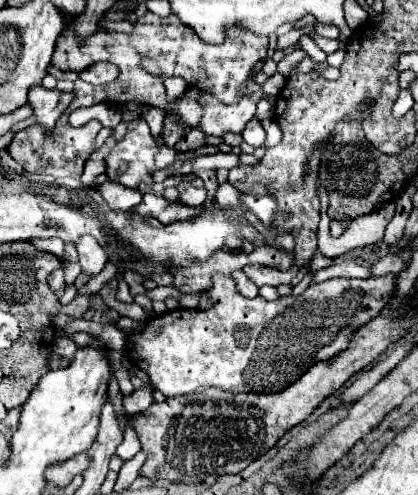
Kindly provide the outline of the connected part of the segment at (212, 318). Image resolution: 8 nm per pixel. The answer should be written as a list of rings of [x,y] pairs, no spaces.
[[[383,274],[383,276],[371,276],[367,280],[349,280],[349,278],[331,278],[331,280],[325,280],[321,284],[311,284],[301,296],[287,296],[287,298],[281,298],[281,300],[275,300],[275,302],[267,302],[263,300],[261,296],[249,300],[245,296],[241,296],[235,288],[235,282],[233,278],[225,278],[225,276],[213,276],[213,288],[209,288],[209,298],[213,302],[213,308],[211,310],[205,310],[205,312],[199,312],[199,310],[185,310],[185,308],[177,308],[177,310],[171,310],[171,312],[165,312],[163,316],[153,316],[151,320],[147,320],[139,330],[133,330],[129,336],[127,336],[127,356],[131,360],[133,366],[141,368],[149,380],[151,380],[151,386],[159,392],[163,392],[167,398],[173,398],[173,396],[183,396],[183,394],[191,394],[199,388],[209,388],[209,386],[215,386],[215,388],[221,388],[221,390],[227,390],[227,392],[255,392],[255,394],[273,394],[273,392],[283,392],[287,386],[291,386],[293,382],[297,382],[315,362],[321,362],[321,360],[329,360],[333,356],[337,356],[339,352],[343,352],[353,334],[365,326],[367,322],[371,322],[375,316],[381,314],[381,310],[385,308],[385,304],[389,302],[389,298],[393,296],[395,292],[395,280],[397,280],[397,274]]]

